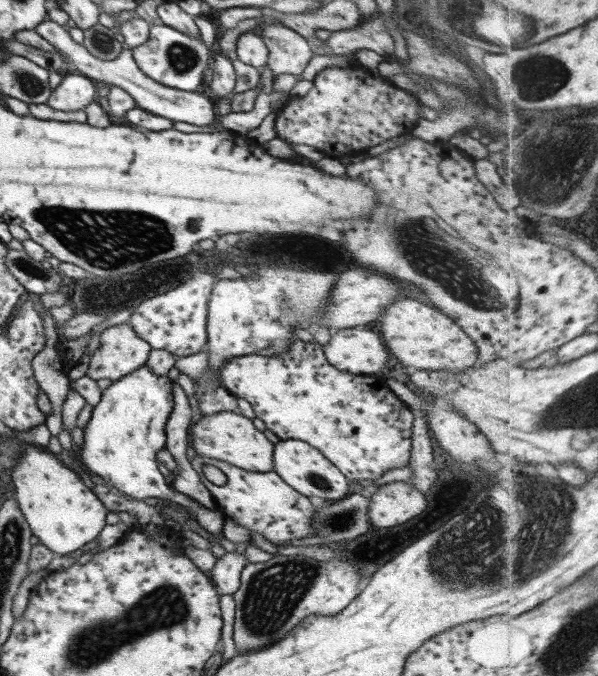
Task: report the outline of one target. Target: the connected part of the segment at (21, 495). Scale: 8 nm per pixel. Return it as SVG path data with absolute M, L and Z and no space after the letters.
M22 444L22 458L11 472L14 498L28 522L31 534L57 556L80 551L88 542L96 540L107 525L109 510L92 489L84 485L79 472L71 468L62 456Z

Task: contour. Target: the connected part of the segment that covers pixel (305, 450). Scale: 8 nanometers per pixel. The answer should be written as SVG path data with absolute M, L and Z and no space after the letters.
M275 440L273 471L295 491L307 496L325 498L327 502L342 500L348 493L348 483L342 471L334 467L318 450L301 440Z

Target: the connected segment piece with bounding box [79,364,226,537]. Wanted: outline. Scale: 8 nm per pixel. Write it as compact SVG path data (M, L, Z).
M146 364L132 373L112 381L110 388L101 394L98 405L94 407L90 421L84 429L81 464L96 476L108 481L120 492L136 500L148 501L160 498L176 502L194 511L197 522L210 534L224 537L223 528L226 516L220 510L210 510L196 500L179 493L168 486L168 478L158 469L157 455L166 445L166 421L174 408L172 382L168 375L154 374Z

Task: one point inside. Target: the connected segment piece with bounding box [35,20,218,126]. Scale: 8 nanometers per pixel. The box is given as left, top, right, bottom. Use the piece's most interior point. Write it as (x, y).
(194, 107)

